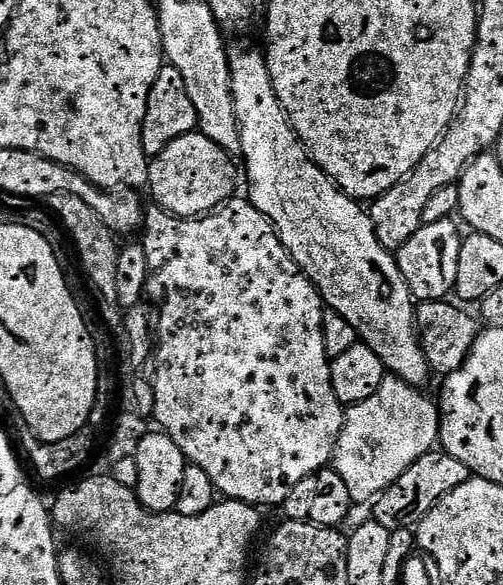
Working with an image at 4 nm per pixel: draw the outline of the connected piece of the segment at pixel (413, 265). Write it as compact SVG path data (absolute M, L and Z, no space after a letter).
M442 218L439 222L427 221L416 232L416 236L408 240L408 244L396 251L400 272L419 303L440 302L455 293L460 252L464 245L464 234L458 231L459 223L455 222L450 218Z

